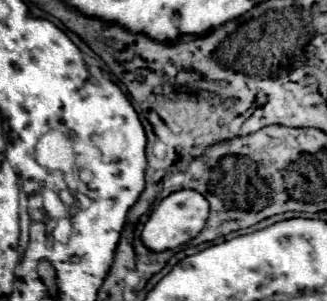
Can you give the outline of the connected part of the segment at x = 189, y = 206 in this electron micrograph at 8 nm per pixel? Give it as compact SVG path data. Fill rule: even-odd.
M191 189L171 193L149 215L149 221L145 223L143 233L141 233L141 241L151 251L175 249L175 247L191 241L193 237L197 237L199 231L205 227L207 217L209 217L209 203L207 203L207 199L203 199L203 195L199 195L197 191L191 191Z

